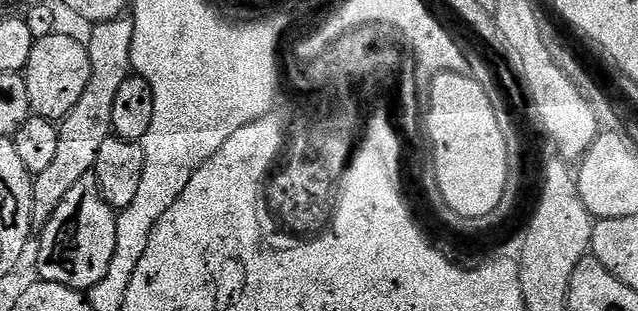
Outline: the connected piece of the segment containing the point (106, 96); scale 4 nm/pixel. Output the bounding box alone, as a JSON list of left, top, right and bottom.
[31,16,134,235]

